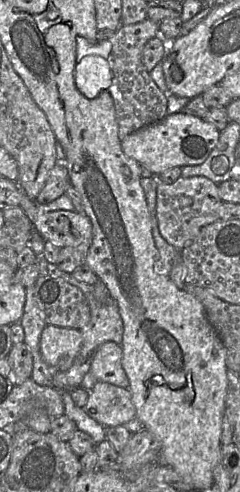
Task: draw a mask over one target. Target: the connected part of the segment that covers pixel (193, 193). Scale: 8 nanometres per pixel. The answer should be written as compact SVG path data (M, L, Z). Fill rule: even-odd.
M181 176L173 183L159 182L157 187L156 217L160 234L178 250L194 239L200 230L220 219L223 201L218 184L204 176Z

